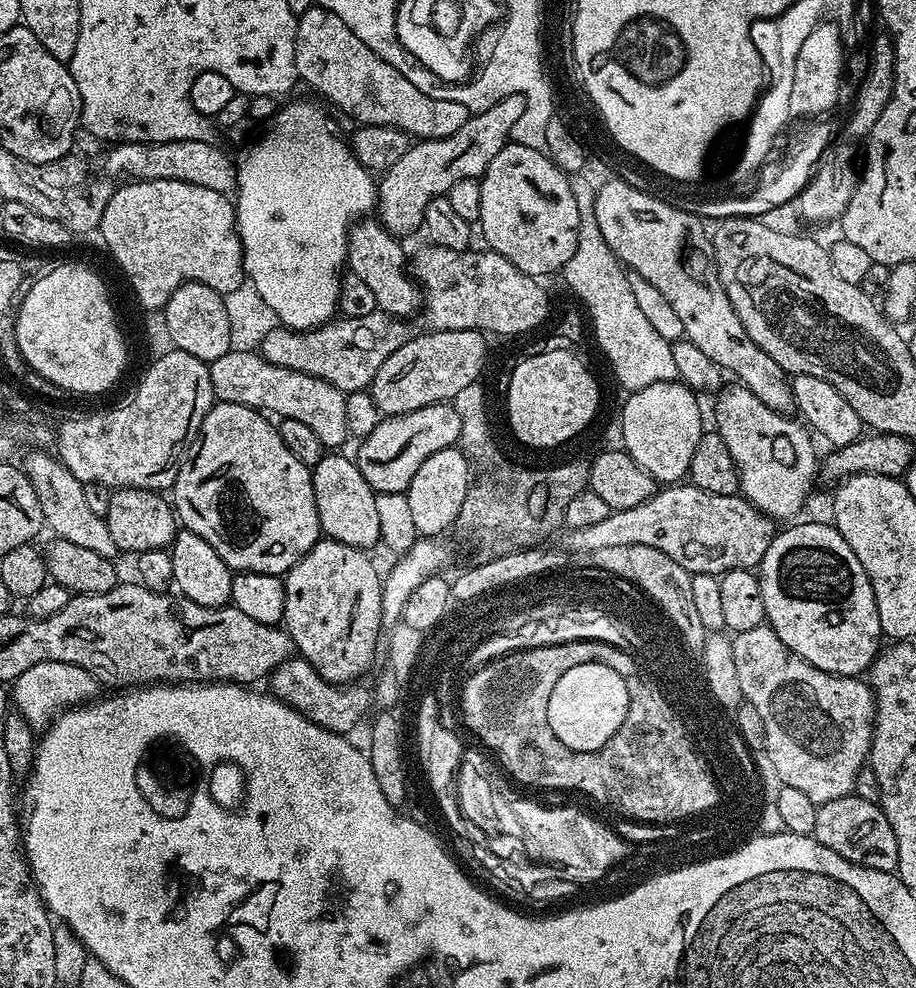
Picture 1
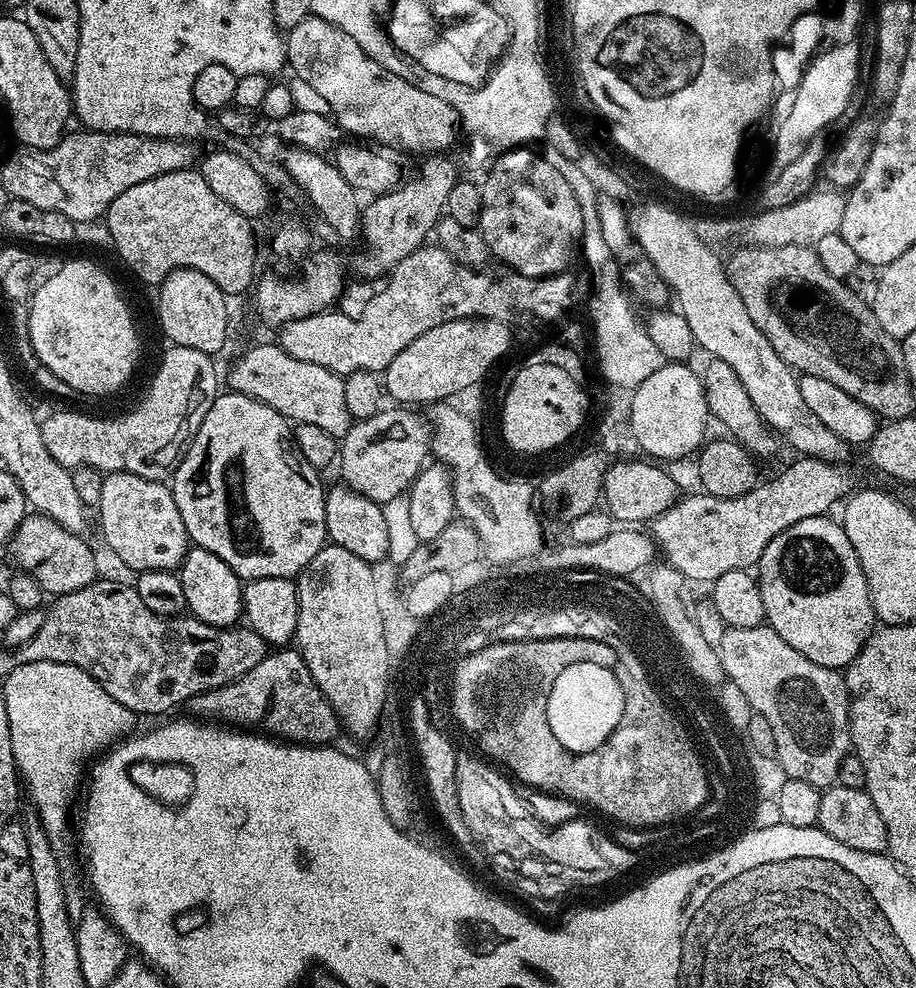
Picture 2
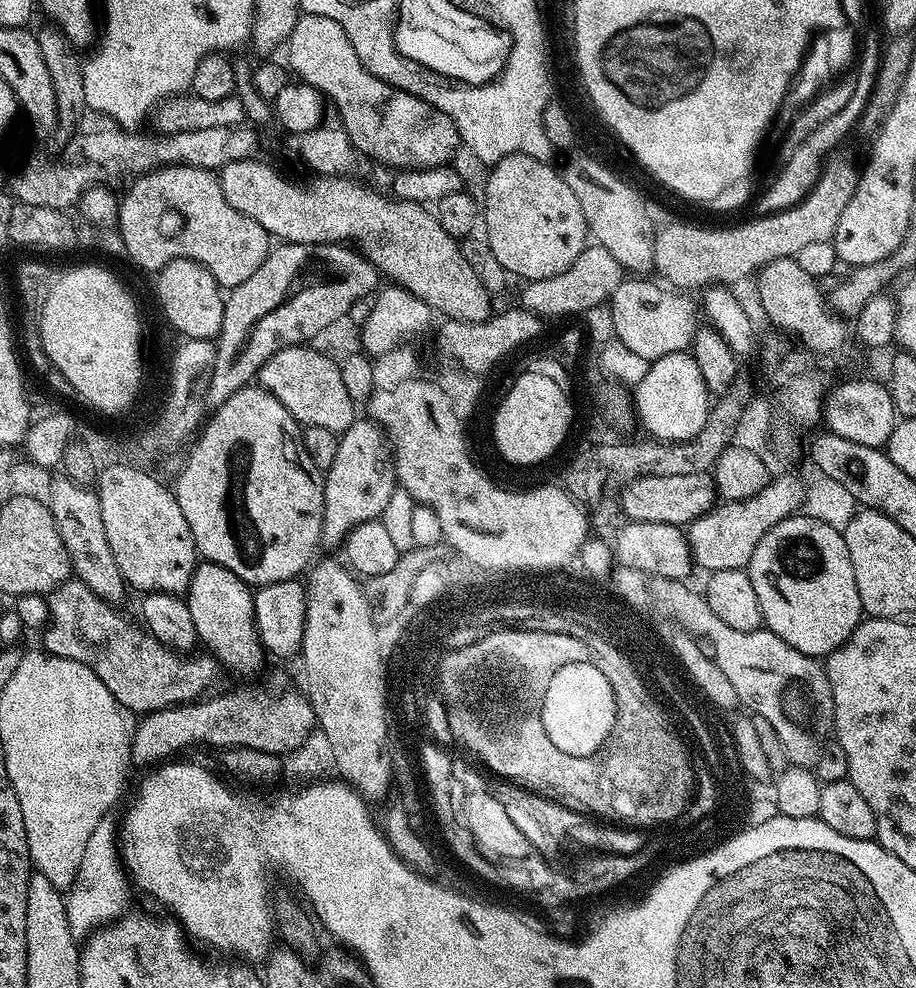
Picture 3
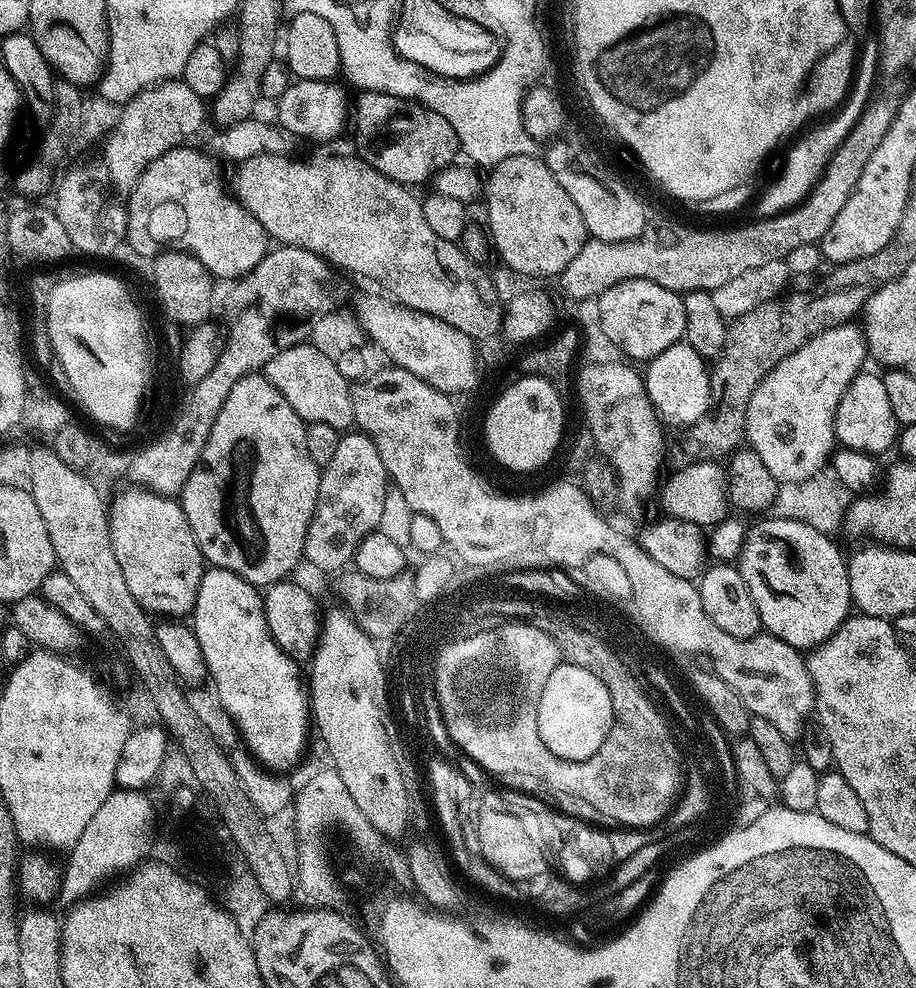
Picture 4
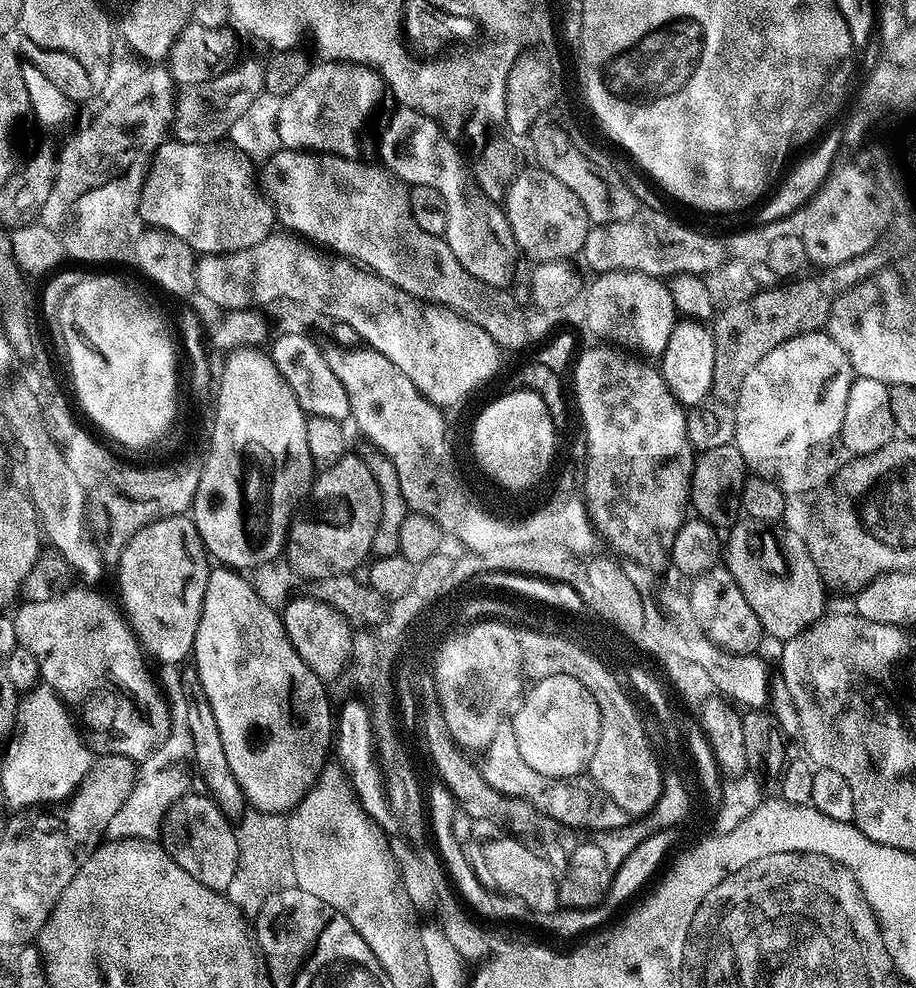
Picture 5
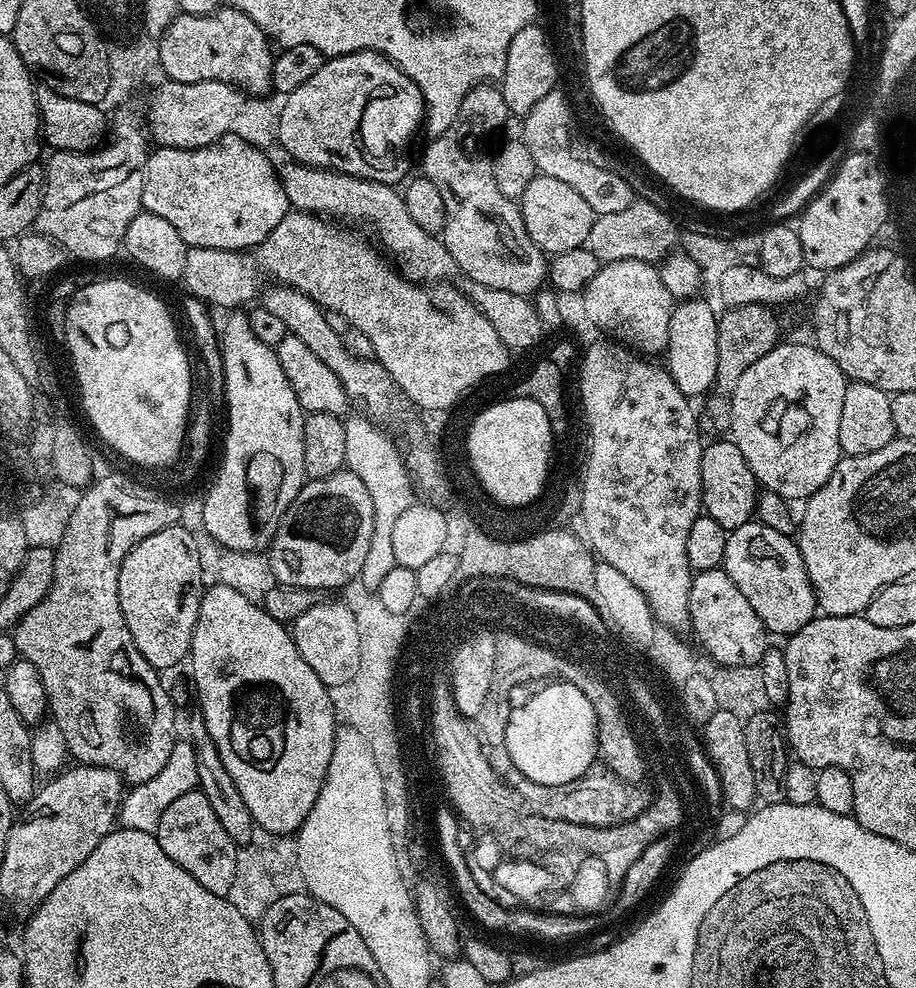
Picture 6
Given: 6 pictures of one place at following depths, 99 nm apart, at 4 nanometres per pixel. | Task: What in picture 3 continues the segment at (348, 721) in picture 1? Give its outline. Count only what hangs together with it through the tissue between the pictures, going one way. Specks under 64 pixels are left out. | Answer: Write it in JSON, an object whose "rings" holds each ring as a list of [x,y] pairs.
{"rings":[[[276,672],[273,676],[268,676],[265,678],[261,684],[248,684],[252,682],[244,682],[241,688],[232,688],[229,692],[220,692],[217,696],[209,695],[207,698],[201,698],[195,702],[189,702],[187,704],[173,704],[171,708],[163,708],[157,712],[150,712],[139,717],[138,723],[136,725],[136,732],[133,734],[132,740],[132,751],[131,751],[131,763],[136,764],[148,764],[144,766],[156,766],[161,762],[167,761],[169,758],[175,757],[177,754],[183,753],[180,752],[183,750],[187,744],[209,744],[212,748],[218,748],[217,750],[225,750],[229,748],[238,748],[238,747],[250,747],[252,750],[265,751],[266,754],[276,755],[280,757],[286,757],[291,753],[294,753],[304,742],[314,729],[317,727],[316,715],[314,710],[310,706],[307,695],[298,687],[296,689],[296,684],[287,676],[284,672]]]}

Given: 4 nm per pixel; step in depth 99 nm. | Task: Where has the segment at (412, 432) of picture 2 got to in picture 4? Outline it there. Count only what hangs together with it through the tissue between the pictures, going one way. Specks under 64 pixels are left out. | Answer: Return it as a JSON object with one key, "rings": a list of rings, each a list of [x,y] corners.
{"rings":[[[348,430],[343,433],[334,453],[334,458],[322,469],[318,486],[318,502],[312,515],[310,526],[306,530],[303,559],[314,562],[327,574],[336,574],[347,569],[353,563],[356,551],[361,542],[380,527],[382,502],[390,487],[390,477],[382,458],[378,458],[378,446],[369,436],[359,430]]]}

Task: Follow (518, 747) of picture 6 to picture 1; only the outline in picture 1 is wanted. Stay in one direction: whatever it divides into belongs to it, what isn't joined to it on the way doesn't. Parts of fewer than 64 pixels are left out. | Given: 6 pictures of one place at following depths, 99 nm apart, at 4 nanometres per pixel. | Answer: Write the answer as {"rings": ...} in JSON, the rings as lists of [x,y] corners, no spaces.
{"rings":[[[588,664],[574,666],[558,678],[558,686],[548,699],[548,717],[554,734],[571,752],[596,752],[603,744],[607,744],[612,736],[622,726],[622,720],[627,714],[627,682],[625,677],[619,676],[610,666]]]}

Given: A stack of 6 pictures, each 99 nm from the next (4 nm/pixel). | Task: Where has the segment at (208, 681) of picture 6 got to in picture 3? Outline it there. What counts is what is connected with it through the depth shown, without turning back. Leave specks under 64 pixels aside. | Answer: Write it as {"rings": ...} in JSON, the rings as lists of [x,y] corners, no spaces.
{"rings":[[[211,562],[197,563],[192,581],[188,583],[188,591],[186,599],[190,606],[190,614],[194,617],[194,630],[201,645],[205,644],[207,651],[220,661],[225,669],[228,668],[238,675],[244,676],[240,678],[248,678],[251,672],[256,672],[260,668],[260,663],[266,660],[266,653],[262,645],[260,645],[260,635],[256,633],[256,623],[254,622],[254,602],[252,597],[253,589],[245,584],[243,580],[239,580],[230,570],[226,570],[222,566]]]}

